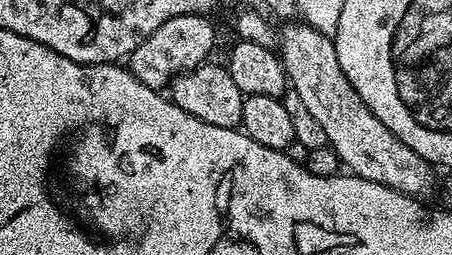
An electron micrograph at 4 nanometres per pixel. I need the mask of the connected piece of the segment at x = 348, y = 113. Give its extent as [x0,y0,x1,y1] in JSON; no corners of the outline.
[276,23,435,197]

